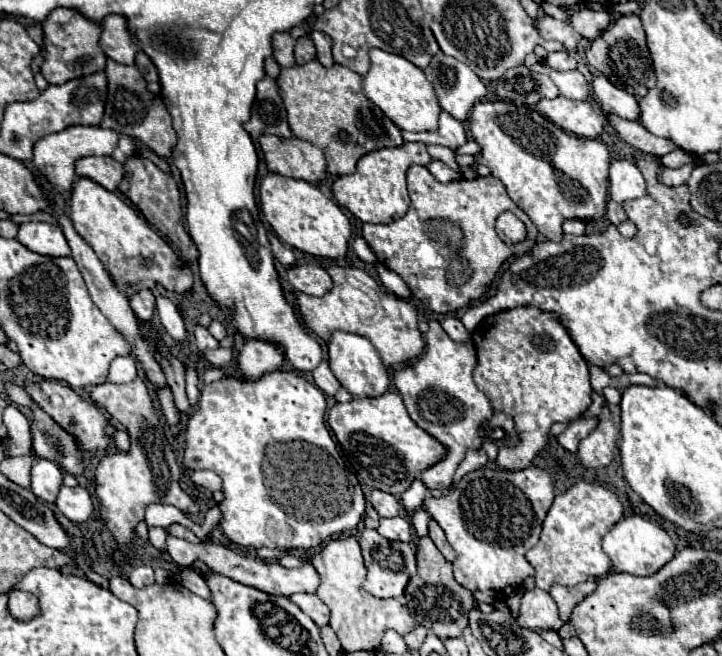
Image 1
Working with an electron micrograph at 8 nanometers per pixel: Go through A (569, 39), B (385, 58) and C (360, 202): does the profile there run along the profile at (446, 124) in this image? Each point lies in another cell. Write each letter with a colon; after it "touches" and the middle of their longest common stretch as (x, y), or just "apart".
A: apart
B: touches (426, 130)
C: touches (417, 141)

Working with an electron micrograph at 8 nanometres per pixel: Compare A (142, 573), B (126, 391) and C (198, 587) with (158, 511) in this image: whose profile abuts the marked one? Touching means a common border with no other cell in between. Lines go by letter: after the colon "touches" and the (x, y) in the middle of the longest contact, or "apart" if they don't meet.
A: apart
B: touches (166, 504)
C: apart

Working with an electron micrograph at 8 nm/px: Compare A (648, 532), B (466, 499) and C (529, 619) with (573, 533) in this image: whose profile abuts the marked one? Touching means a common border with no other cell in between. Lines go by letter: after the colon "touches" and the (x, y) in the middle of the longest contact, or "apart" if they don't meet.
A: touches (603, 548)
B: touches (529, 561)
C: touches (541, 588)

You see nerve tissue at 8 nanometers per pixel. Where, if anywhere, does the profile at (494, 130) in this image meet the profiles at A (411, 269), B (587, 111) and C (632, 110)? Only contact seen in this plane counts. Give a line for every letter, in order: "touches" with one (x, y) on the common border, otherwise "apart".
A: touches (515, 202)
B: touches (561, 127)
C: apart

